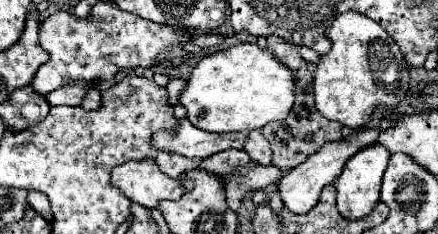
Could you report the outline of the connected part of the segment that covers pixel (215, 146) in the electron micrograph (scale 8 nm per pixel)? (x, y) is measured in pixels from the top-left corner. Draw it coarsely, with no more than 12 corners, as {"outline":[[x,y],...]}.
{"outline":[[182,119],[176,135],[158,131],[154,147],[204,159],[242,149],[248,133],[208,133]]}

